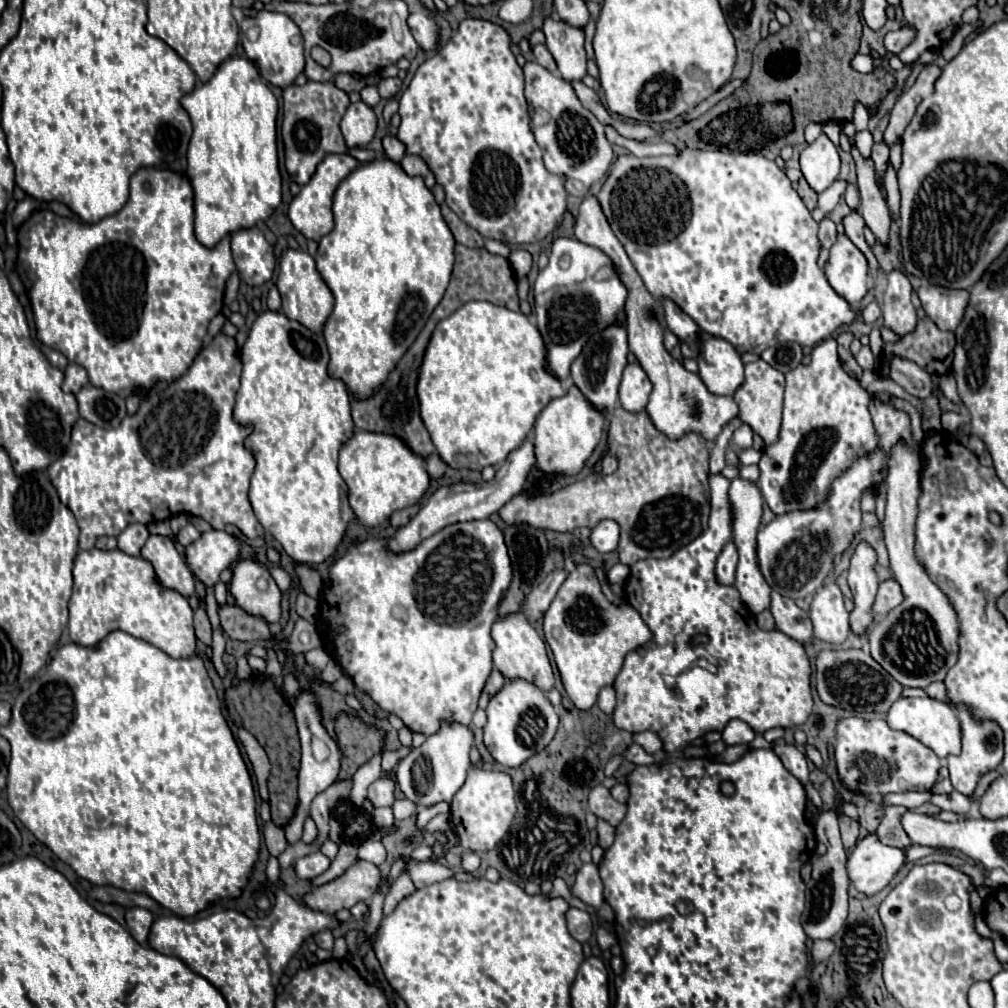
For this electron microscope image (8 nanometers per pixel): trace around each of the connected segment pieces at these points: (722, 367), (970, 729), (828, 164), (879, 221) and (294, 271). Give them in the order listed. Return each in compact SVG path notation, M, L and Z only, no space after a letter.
M702 332L702 348L698 356L700 378L712 394L732 396L736 386L744 382L744 364L732 344Z
M956 706L958 710L958 718L962 724L962 752L958 756L948 756L946 758L946 766L950 770L950 780L954 790L958 790L960 794L964 794L966 798L972 798L978 780L998 768L998 764L1002 762L1002 730L998 728L996 722L978 722L970 716L970 712L964 706Z
M820 134L816 142L808 144L800 152L800 166L806 182L816 190L826 190L840 174L840 154L838 148L826 134Z
M852 152L852 158L856 162L856 176L858 176L858 190L860 190L860 210L858 212L862 214L864 222L870 226L874 236L886 242L888 228L890 228L890 214L880 194L880 188L876 184L874 160L864 158L860 152Z
M286 250L282 254L280 276L276 286L282 296L282 312L288 314L288 318L296 318L296 322L308 326L308 330L316 330L316 332L324 330L324 322L328 320L334 306L334 296L328 284L322 280L320 272L316 270L316 262L308 252Z

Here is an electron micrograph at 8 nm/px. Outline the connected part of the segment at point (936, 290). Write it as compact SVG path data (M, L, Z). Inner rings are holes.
M922 286L918 290L922 308L940 330L956 330L968 306L968 290L948 290L940 286Z

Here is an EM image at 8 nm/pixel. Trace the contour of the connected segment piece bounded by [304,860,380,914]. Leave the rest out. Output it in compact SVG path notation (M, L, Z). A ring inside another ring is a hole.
M358 860L340 878L314 888L304 896L308 908L334 914L342 908L352 908L358 902L370 900L380 886L380 868L372 862Z

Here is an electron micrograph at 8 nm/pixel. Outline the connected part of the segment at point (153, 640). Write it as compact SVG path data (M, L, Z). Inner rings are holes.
M84 550L74 560L74 592L70 598L68 634L74 644L94 648L112 630L124 630L146 640L172 658L190 658L196 652L192 608L188 600L154 582L154 568L148 560L128 556L120 550Z

